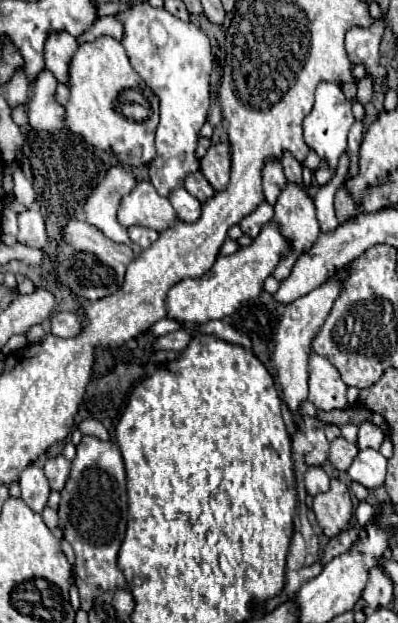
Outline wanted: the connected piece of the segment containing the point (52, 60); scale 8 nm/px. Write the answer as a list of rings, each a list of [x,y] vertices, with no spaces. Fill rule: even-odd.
[[[64,30],[50,34],[44,46],[44,58],[46,58],[46,68],[58,78],[58,82],[68,84],[68,64],[78,48],[78,42],[72,34],[66,34]]]

